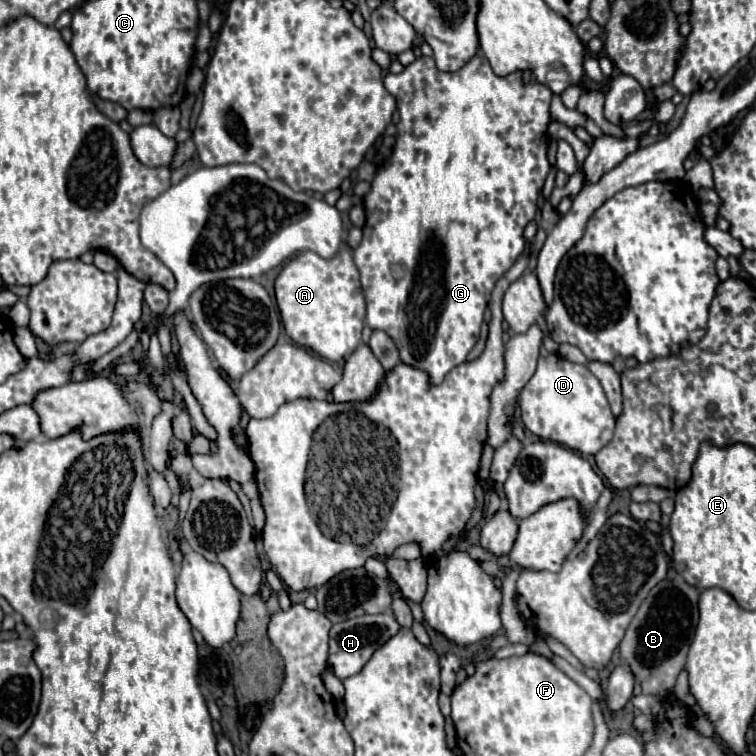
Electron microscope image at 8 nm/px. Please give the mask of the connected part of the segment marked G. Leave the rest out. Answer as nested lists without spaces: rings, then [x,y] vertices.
[[[475,55],[467,65],[463,65],[455,73],[439,71],[433,57],[417,57],[411,65],[407,65],[399,75],[387,73],[385,89],[395,97],[397,111],[399,111],[399,123],[397,123],[397,143],[393,147],[393,155],[377,169],[377,175],[371,183],[371,191],[363,197],[363,207],[367,221],[363,225],[363,241],[353,251],[353,261],[361,273],[361,287],[367,301],[367,325],[371,329],[381,329],[393,337],[393,341],[399,347],[401,361],[407,365],[415,365],[419,369],[425,369],[431,377],[431,383],[441,383],[443,377],[457,365],[461,365],[469,351],[479,341],[479,329],[483,323],[483,313],[489,303],[489,295],[497,283],[499,277],[503,277],[505,271],[517,261],[517,257],[525,251],[525,237],[523,229],[529,221],[535,219],[537,213],[537,199],[539,191],[543,189],[543,183],[549,173],[549,161],[547,161],[547,125],[551,121],[549,105],[551,105],[551,89],[547,85],[529,81],[523,83],[523,73],[513,71],[507,77],[499,77],[493,73],[489,61],[483,55]]]

